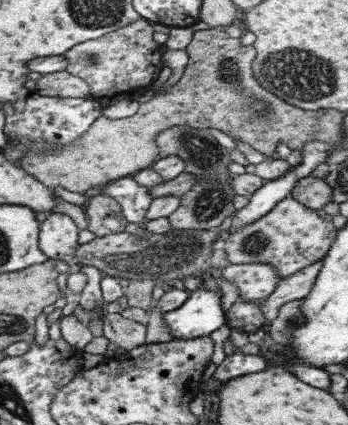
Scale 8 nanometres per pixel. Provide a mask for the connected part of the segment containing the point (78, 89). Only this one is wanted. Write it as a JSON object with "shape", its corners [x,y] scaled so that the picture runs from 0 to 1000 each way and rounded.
{"shape":[[[175,167],[126,174],[121,184],[101,188],[101,212],[135,228],[253,233],[256,205],[236,184]]]}

